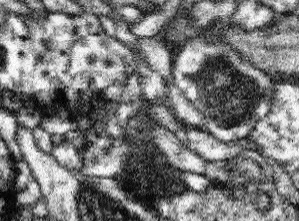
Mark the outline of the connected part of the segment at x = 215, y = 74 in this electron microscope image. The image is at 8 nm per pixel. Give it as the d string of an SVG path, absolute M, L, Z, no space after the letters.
M218 20L203 28L201 36L187 40L172 60L173 84L203 114L205 131L221 143L247 138L259 118L268 113L273 96L270 76L225 41L227 25Z

